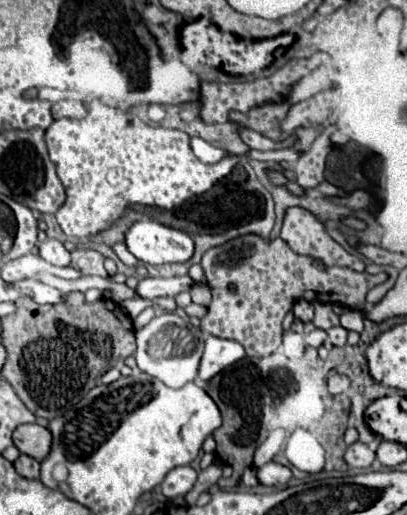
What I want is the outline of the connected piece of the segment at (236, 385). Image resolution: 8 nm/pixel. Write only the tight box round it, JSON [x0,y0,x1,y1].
[205,348,351,484]

